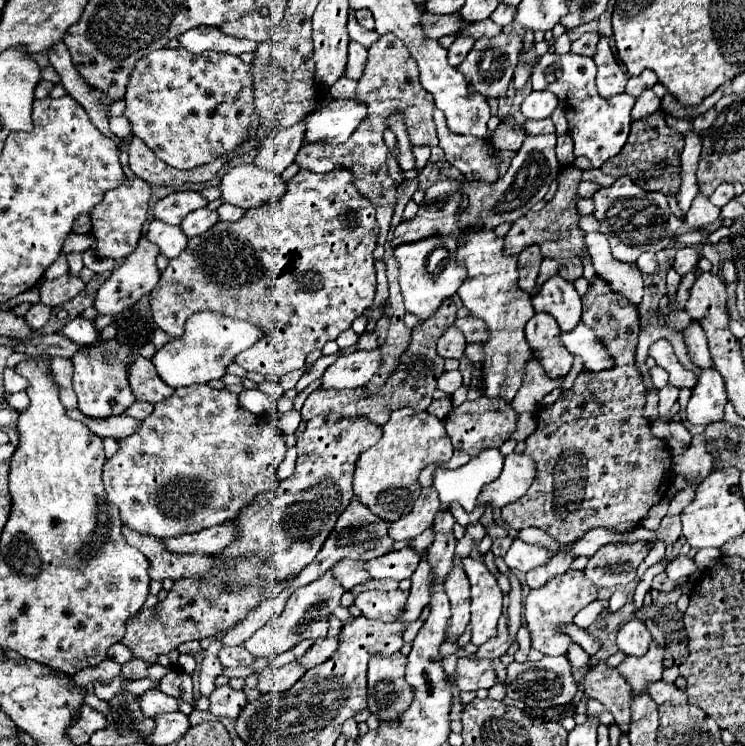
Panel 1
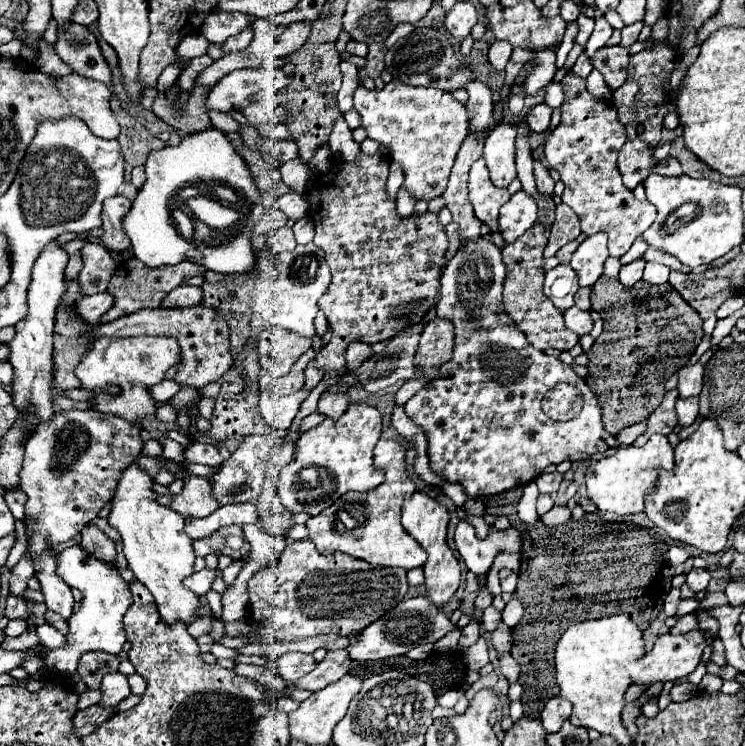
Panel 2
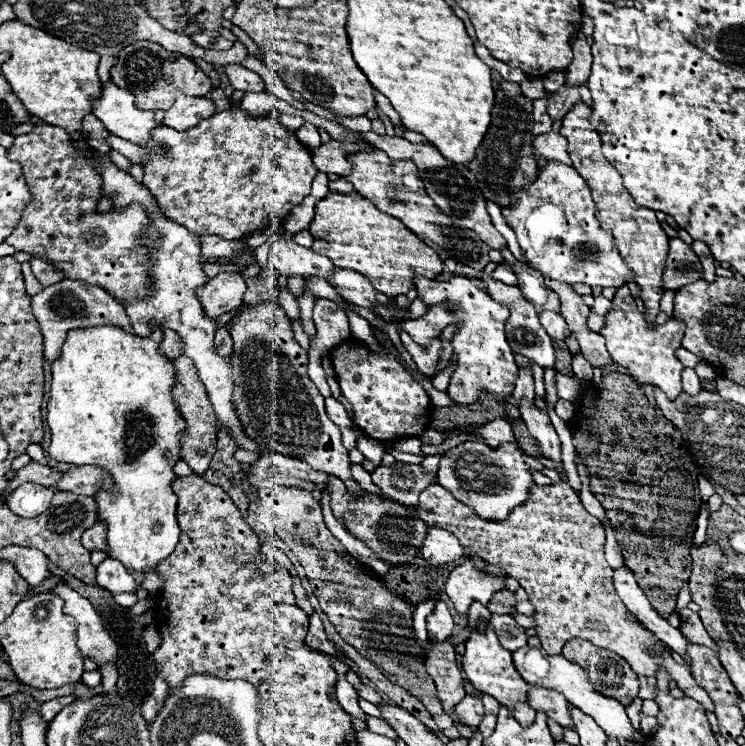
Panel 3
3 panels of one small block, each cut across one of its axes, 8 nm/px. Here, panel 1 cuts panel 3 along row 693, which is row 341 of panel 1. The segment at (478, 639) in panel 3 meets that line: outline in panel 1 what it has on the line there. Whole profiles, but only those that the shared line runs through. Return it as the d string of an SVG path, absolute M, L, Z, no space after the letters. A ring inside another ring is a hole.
M474 232L466 236L466 242L458 246L456 250L456 264L466 268L466 278L462 280L460 288L458 288L458 296L462 298L462 304L470 310L472 318L480 318L486 328L488 328L488 340L482 342L482 352L484 352L484 360L482 360L482 386L484 386L484 396L488 398L504 398L506 402L512 400L512 396L518 392L520 384L522 384L522 376L524 376L524 362L532 356L532 348L524 336L524 324L534 316L534 308L530 302L530 294L522 292L518 288L518 260L516 256L504 256L502 254L502 238L496 238L492 232Z

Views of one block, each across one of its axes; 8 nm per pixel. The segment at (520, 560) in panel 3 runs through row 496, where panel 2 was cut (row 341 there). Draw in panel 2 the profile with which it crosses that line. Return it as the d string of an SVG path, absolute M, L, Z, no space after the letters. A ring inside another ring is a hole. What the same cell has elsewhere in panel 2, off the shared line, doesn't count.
M540 218L524 236L520 236L516 242L508 244L502 250L504 264L508 270L508 276L504 282L502 306L504 306L504 312L508 312L512 324L516 324L520 328L520 332L524 332L528 342L532 342L532 346L536 346L538 350L548 350L548 348L572 350L580 338L576 336L576 332L566 328L562 310L558 310L544 294L546 270L544 270L542 254L548 244L548 236L550 236L550 226L548 226L546 218ZM436 318L426 324L416 350L416 366L422 370L422 378L436 380L440 364L452 358L454 348L454 328L450 320Z

